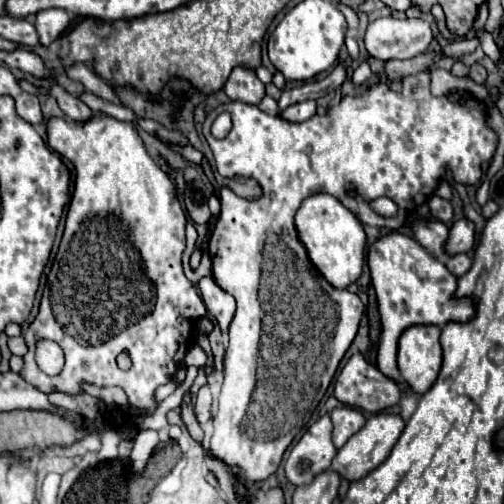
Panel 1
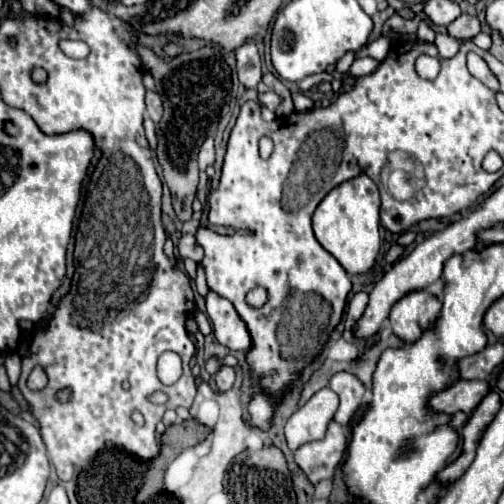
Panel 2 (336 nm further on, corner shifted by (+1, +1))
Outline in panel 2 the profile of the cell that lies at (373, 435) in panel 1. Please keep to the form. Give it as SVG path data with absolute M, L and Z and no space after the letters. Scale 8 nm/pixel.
M458 380L456 384L450 384L448 388L434 392L428 398L428 408L432 408L432 412L436 414L456 414L456 412L464 412L470 414L478 402L482 400L482 396L488 392L488 382L484 380Z

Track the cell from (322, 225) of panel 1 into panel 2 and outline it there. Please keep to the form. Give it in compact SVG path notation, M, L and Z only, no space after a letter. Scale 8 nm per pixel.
M360 174L352 180L342 182L332 192L328 192L328 196L318 204L312 216L312 228L314 228L316 240L352 276L368 272L376 262L376 256L380 250L378 210L380 210L378 188L366 174Z

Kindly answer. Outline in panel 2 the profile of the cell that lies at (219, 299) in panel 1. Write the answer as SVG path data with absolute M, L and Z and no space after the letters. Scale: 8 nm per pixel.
M210 290L206 294L206 310L212 322L212 332L220 344L228 346L230 350L250 348L250 336L246 324L242 322L230 300L224 300L222 296L216 296L216 292Z

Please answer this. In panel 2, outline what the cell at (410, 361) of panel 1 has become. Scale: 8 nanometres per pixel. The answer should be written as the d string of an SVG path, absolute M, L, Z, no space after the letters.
M426 290L410 292L402 300L398 300L390 312L394 334L406 344L412 344L412 340L420 340L420 336L428 328L432 328L436 316L440 316L440 308L442 302L438 296Z

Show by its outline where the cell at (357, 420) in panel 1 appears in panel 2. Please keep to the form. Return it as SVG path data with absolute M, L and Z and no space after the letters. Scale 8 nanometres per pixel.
M338 372L332 376L330 380L330 388L340 396L340 408L334 414L334 420L340 426L348 426L352 416L356 414L356 410L362 404L364 398L364 386L360 384L360 380L348 372Z

